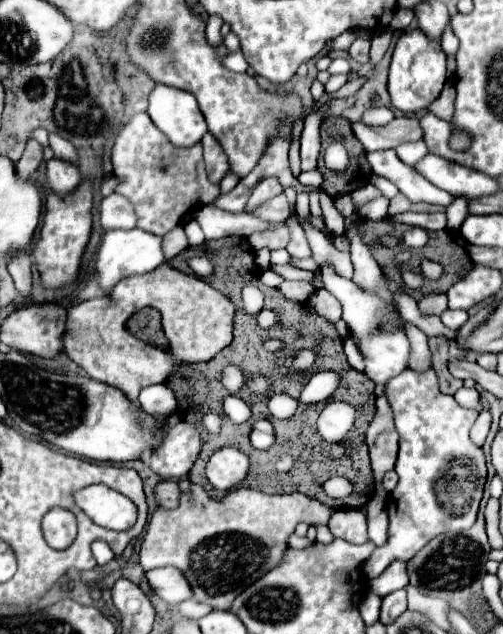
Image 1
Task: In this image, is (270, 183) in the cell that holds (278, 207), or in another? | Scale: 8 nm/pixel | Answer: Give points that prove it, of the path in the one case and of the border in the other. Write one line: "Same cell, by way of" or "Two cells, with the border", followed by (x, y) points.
Two cells, with the border (253, 214), (255, 208), (258, 208), (259, 206), (261, 206), (261, 204), (268, 202), (271, 198), (277, 197), (278, 195), (281, 195), (284, 192)

